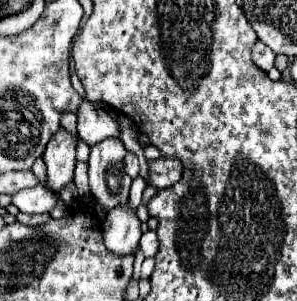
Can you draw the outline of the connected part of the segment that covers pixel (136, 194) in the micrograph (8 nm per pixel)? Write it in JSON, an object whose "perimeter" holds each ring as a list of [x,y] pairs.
{"perimeter":[[[138,176],[132,181],[132,185],[129,193],[129,203],[131,208],[136,210],[142,202],[143,191],[147,187],[147,184],[143,178]]]}

